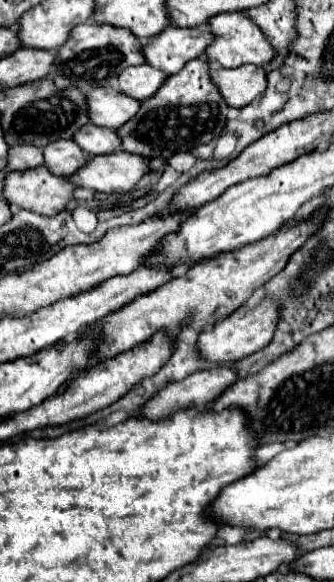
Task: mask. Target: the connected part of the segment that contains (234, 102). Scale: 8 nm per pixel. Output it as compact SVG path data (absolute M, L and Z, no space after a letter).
M239 66L233 70L213 68L211 76L225 102L235 108L251 104L267 90L267 72L261 66Z

